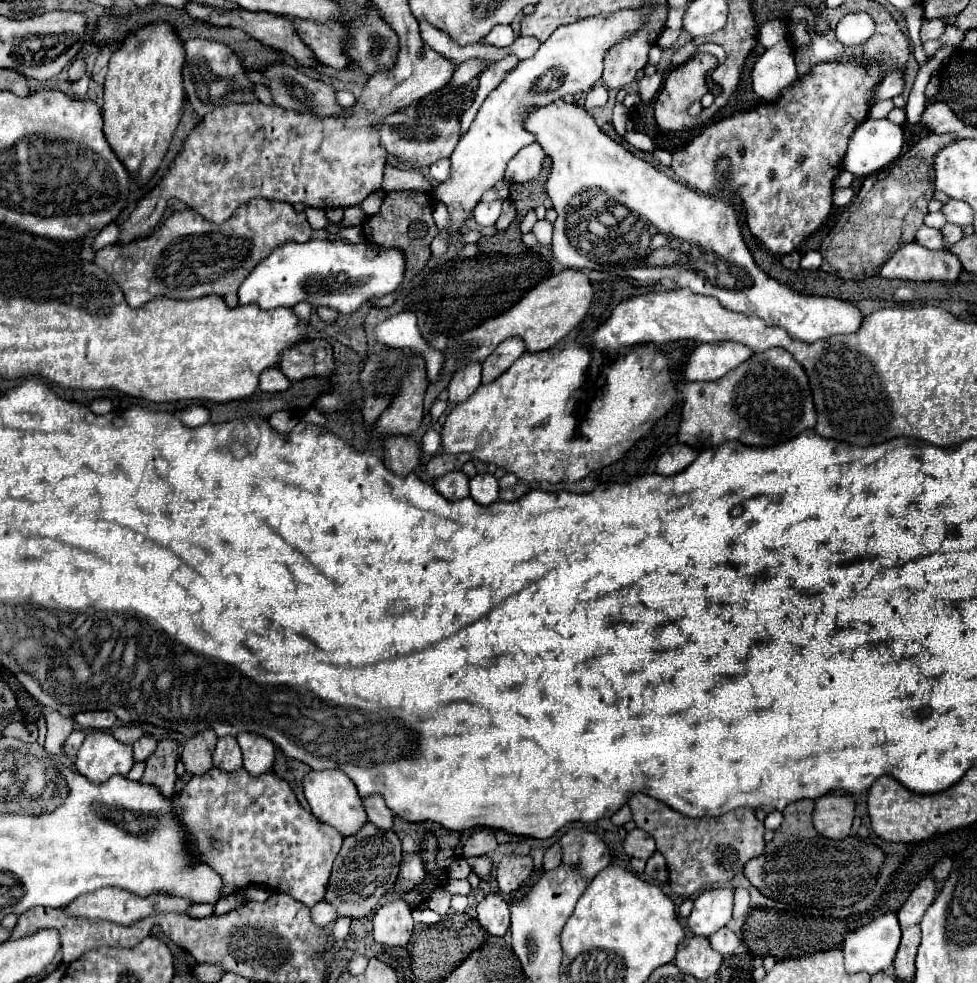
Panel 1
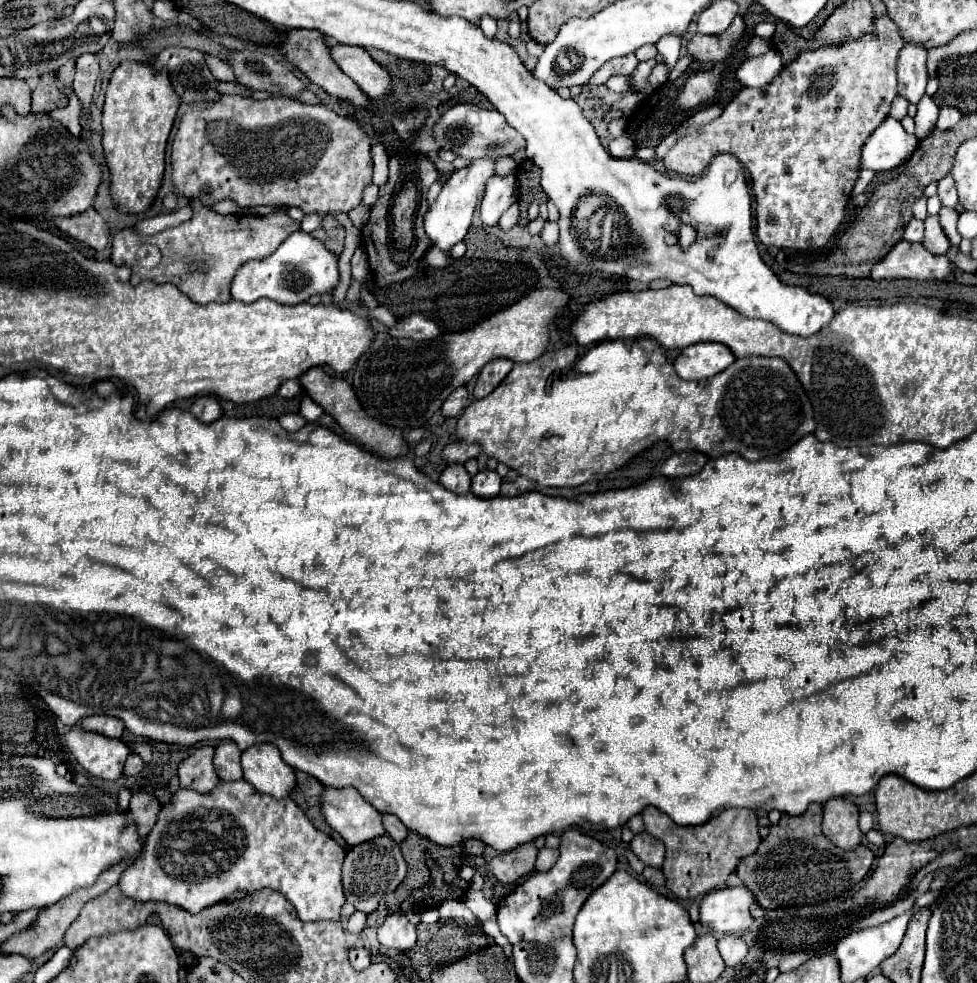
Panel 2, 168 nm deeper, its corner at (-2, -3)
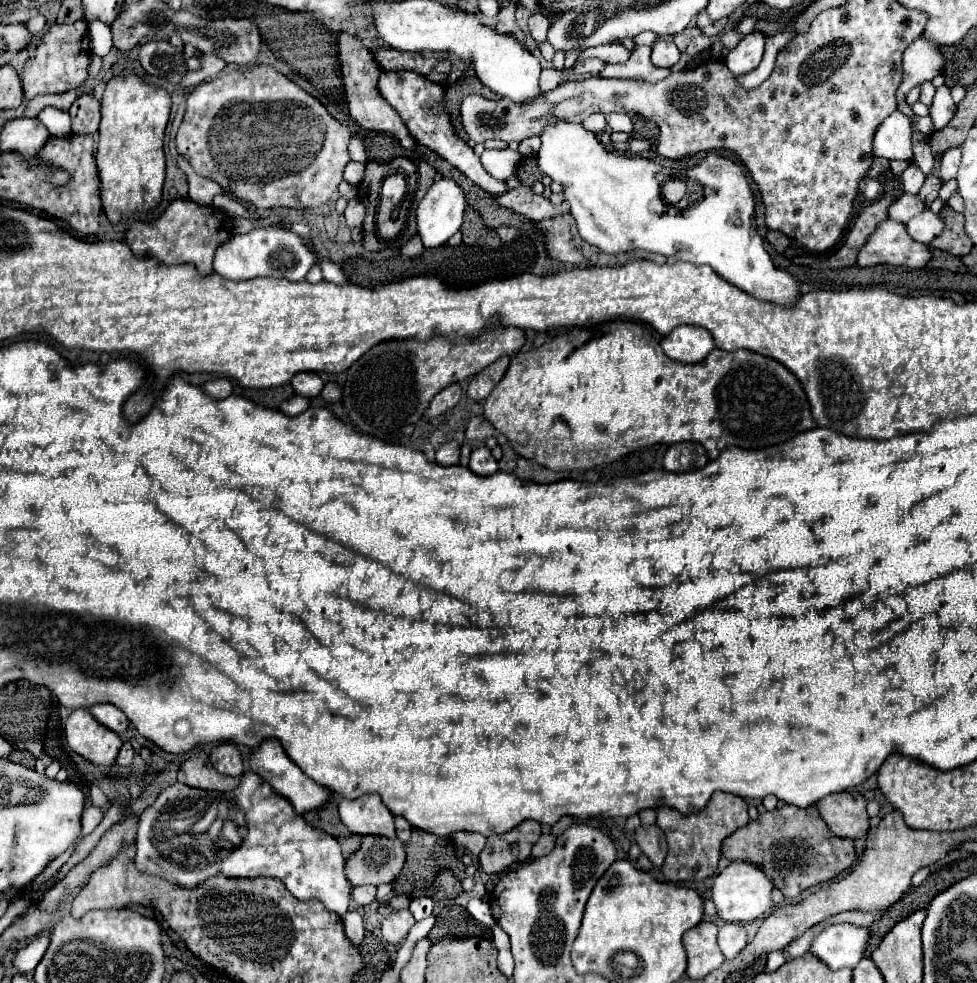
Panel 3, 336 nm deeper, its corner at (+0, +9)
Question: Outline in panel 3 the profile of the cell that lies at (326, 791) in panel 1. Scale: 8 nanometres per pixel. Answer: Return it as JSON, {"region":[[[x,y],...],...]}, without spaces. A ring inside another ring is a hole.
{"region":[[[368,794],[358,800],[346,800],[342,798],[338,804],[338,812],[342,822],[352,834],[360,836],[386,836],[396,838],[394,830],[394,816],[392,812],[382,804],[380,796]]]}

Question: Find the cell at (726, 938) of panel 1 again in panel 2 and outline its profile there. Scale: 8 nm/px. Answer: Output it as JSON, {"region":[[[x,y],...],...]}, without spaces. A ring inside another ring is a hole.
{"region":[[[724,934],[718,940],[718,950],[726,962],[726,966],[736,966],[748,952],[748,944],[742,940],[742,936],[736,934]]]}

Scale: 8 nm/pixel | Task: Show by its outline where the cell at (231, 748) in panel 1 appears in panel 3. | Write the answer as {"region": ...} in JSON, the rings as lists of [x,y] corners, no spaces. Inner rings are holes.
{"region":[[[218,744],[210,752],[212,766],[224,776],[240,776],[244,772],[244,762],[240,750],[234,744]]]}

